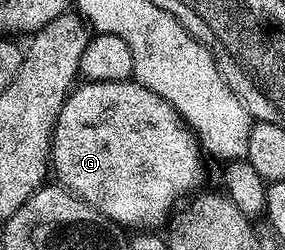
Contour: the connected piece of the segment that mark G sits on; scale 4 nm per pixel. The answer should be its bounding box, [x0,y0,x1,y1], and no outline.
[51,79,205,230]

